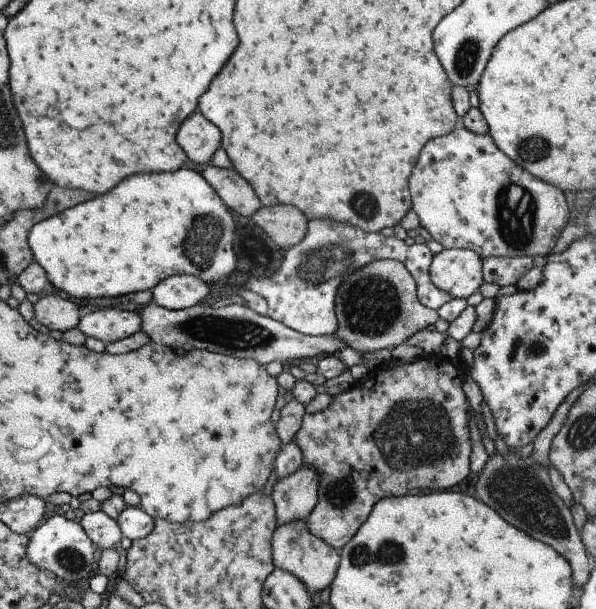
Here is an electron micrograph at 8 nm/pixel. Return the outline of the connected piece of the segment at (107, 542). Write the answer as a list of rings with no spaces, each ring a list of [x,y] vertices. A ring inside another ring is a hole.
[[[100,510],[83,513],[80,516],[79,525],[92,544],[98,546],[100,550],[113,547],[122,538],[117,522],[108,518]]]

